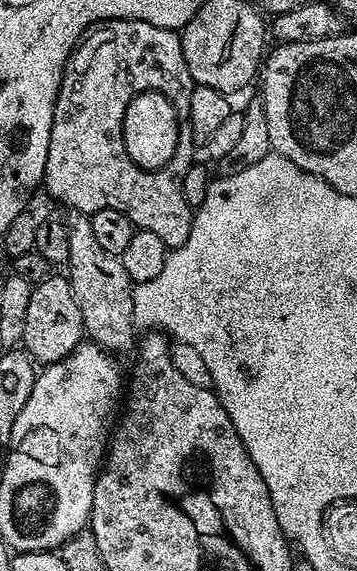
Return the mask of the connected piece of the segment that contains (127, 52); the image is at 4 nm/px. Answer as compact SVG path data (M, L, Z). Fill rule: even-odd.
M110 19L107 23L97 24L86 32L74 48L62 74L60 93L54 102L44 191L56 202L63 203L63 208L83 211L85 215L91 216L100 209L116 209L129 217L135 228L156 233L156 237L160 237L160 241L164 241L168 249L184 245L184 241L188 241L188 233L194 220L192 209L184 201L182 192L184 173L188 173L188 169L196 161L196 140L192 125L186 121L190 118L190 98L194 86L196 84L191 79L188 65L184 61L182 37L178 31L169 31L135 19ZM145 91L163 94L175 107L179 120L182 120L179 122L179 137L172 157L167 164L154 169L141 168L132 161L122 136L125 110L133 98Z

